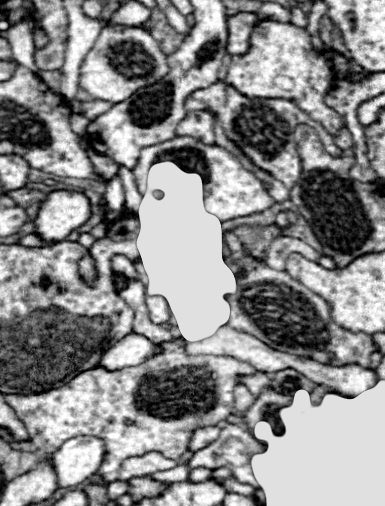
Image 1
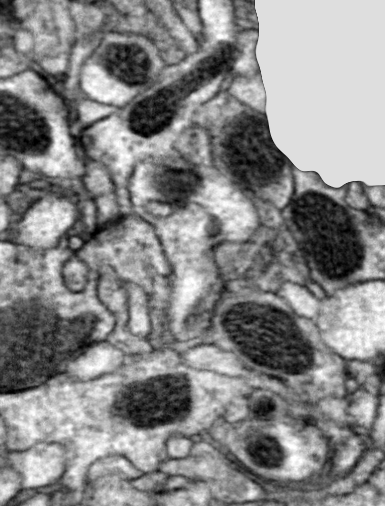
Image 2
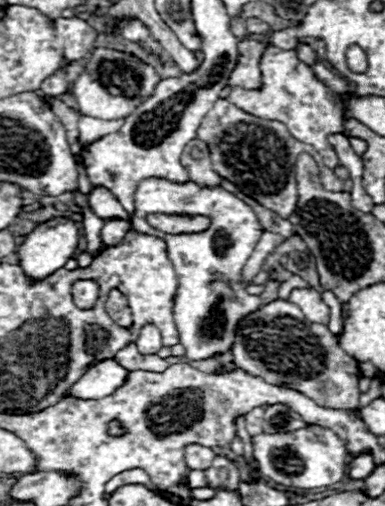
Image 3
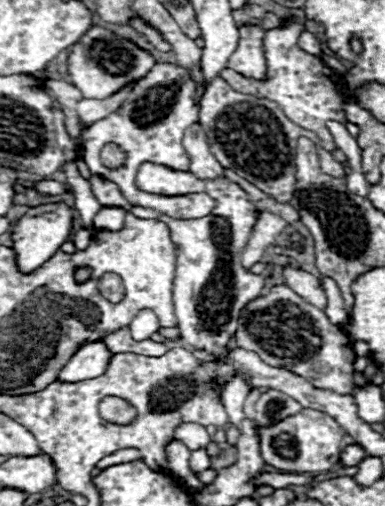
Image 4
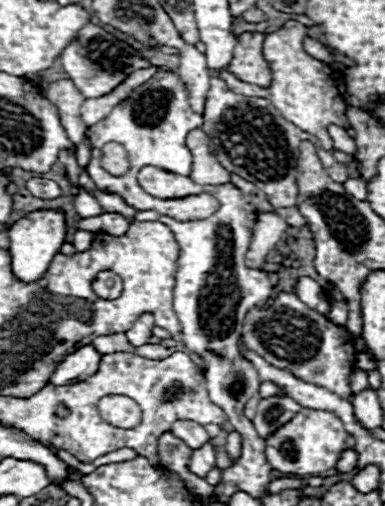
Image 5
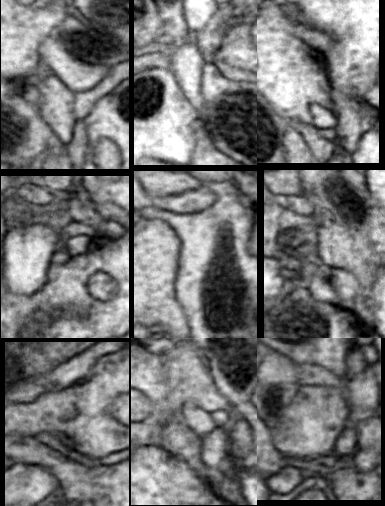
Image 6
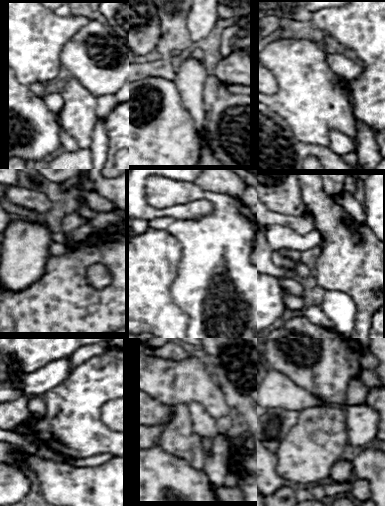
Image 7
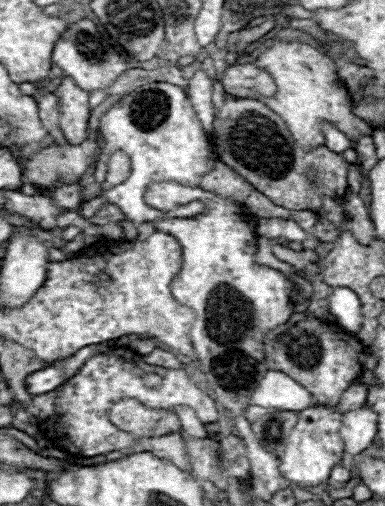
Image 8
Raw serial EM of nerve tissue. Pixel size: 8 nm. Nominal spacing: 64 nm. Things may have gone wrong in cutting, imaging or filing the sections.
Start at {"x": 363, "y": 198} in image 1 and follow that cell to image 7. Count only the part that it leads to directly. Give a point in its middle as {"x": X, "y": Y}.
{"x": 357, "y": 269}

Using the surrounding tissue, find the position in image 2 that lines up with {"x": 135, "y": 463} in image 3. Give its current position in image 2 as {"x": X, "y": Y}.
{"x": 116, "y": 447}

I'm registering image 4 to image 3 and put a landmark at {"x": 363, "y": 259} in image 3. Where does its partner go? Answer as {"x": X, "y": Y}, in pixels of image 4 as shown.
{"x": 360, "y": 241}

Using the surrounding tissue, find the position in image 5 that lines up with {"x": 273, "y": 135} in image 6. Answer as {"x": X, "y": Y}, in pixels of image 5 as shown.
{"x": 289, "y": 156}

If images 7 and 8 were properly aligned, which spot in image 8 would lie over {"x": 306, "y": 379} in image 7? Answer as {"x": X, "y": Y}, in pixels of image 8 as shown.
{"x": 306, "y": 378}

